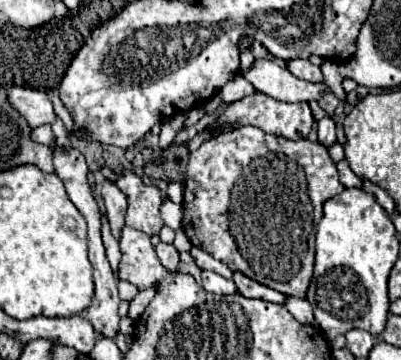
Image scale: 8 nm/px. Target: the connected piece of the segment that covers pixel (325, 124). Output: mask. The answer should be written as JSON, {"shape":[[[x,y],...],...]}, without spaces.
{"shape":[[[324,117],[318,121],[318,143],[324,147],[330,147],[336,143],[336,125],[330,117]]]}

